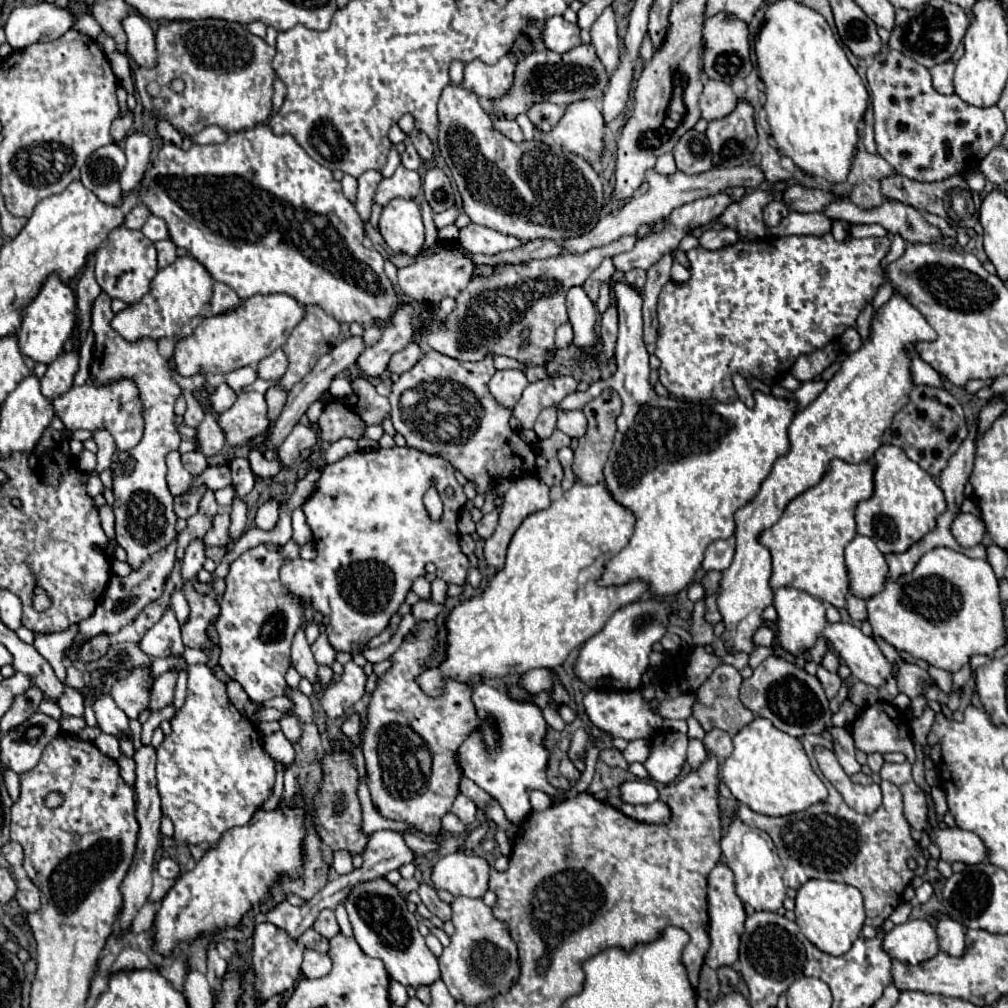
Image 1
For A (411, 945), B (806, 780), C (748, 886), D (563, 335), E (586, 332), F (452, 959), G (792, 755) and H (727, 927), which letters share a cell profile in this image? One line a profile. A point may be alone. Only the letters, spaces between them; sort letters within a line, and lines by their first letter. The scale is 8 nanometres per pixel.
A
B G
C
D
E
F
H

